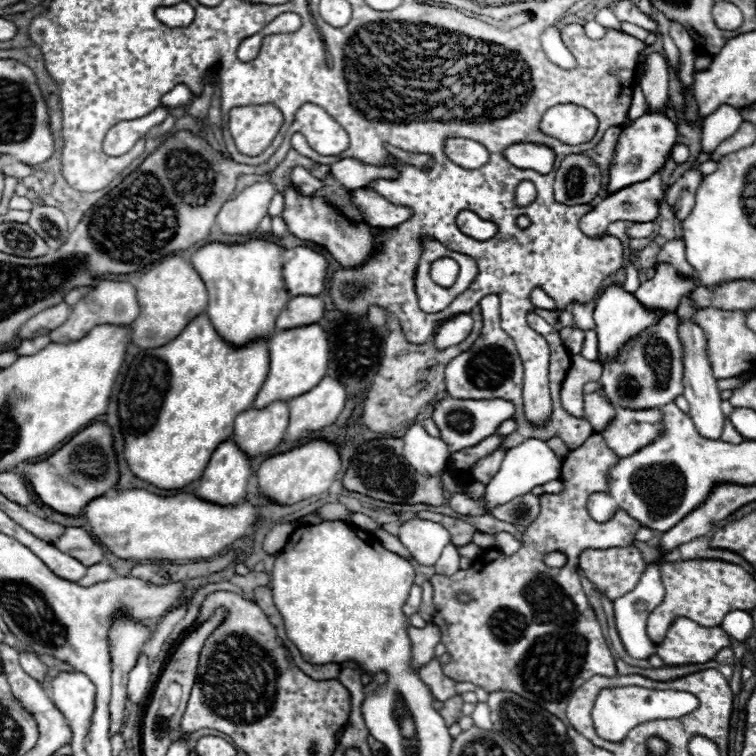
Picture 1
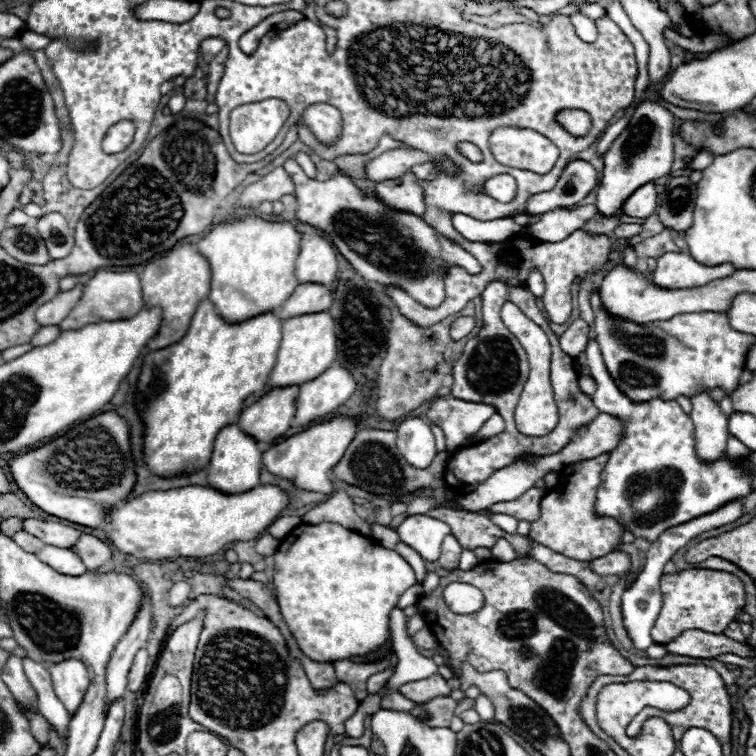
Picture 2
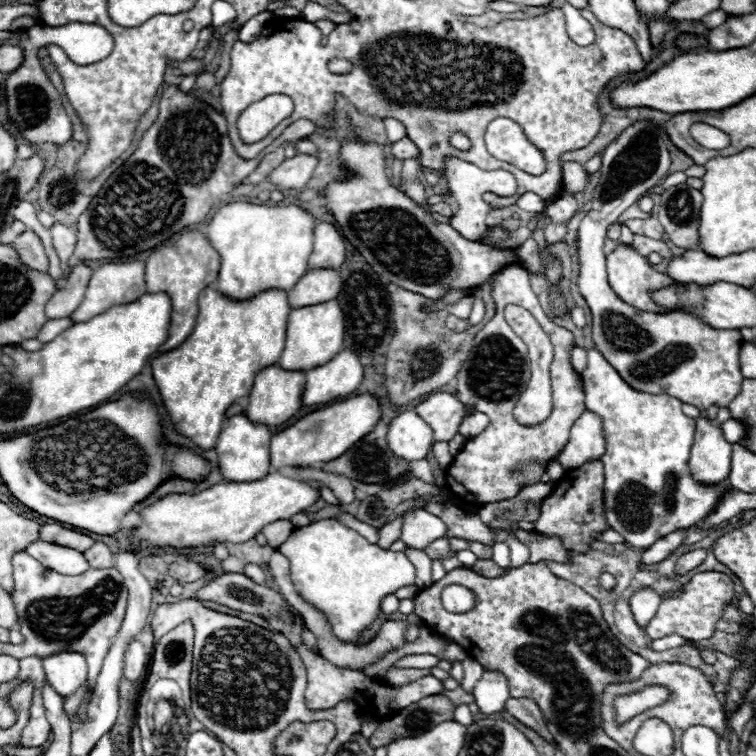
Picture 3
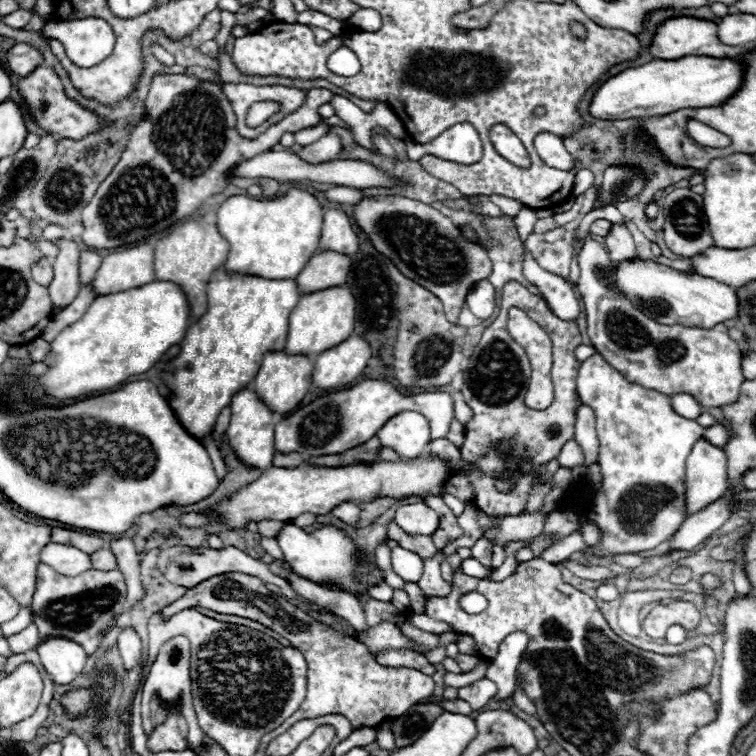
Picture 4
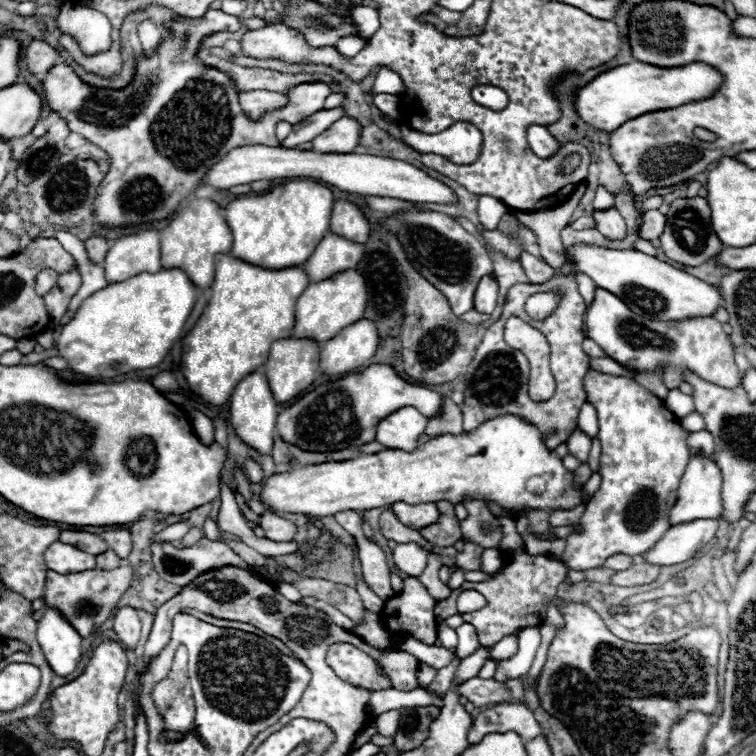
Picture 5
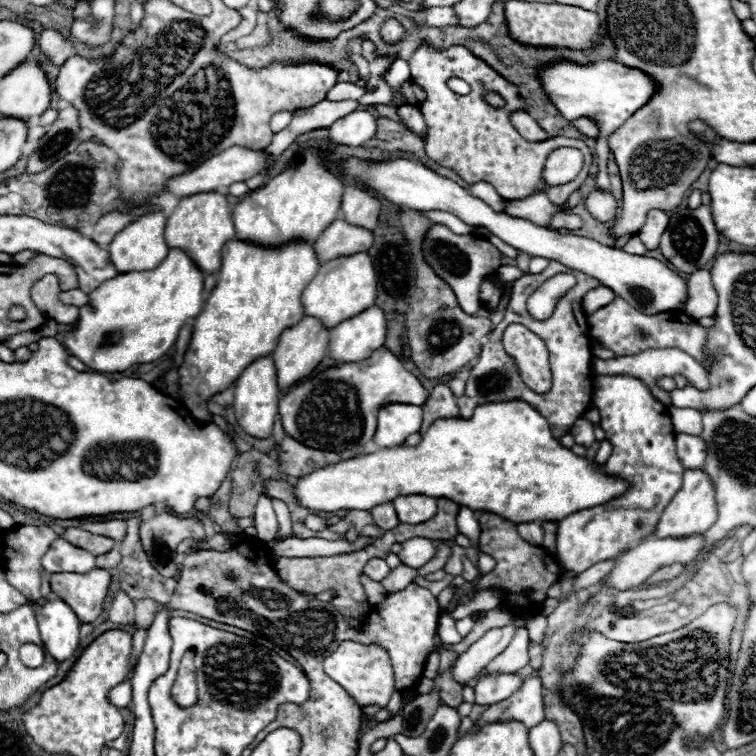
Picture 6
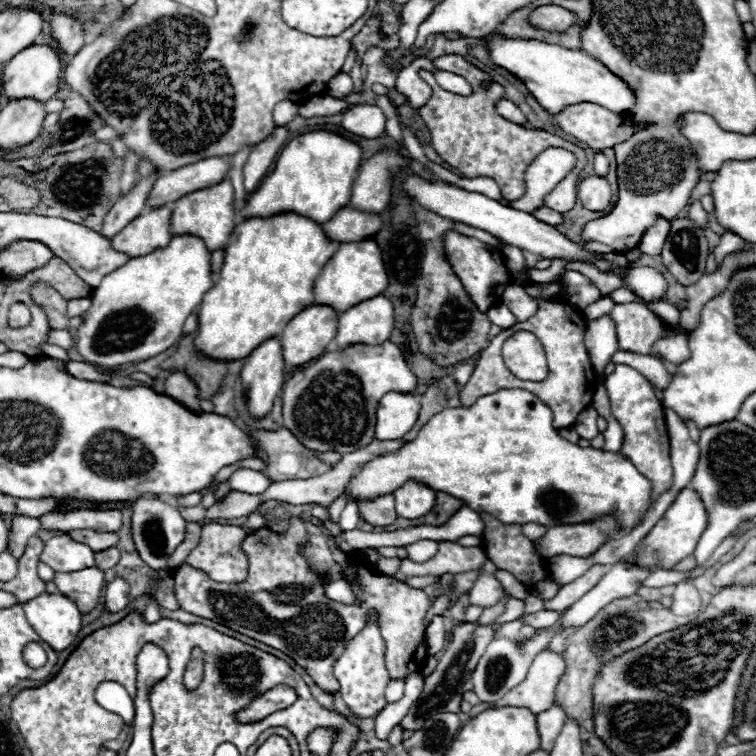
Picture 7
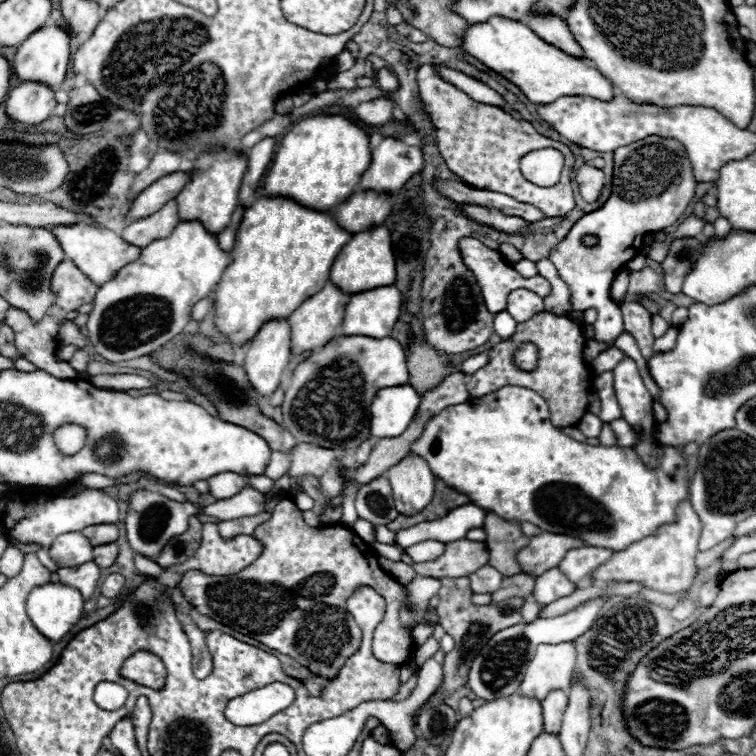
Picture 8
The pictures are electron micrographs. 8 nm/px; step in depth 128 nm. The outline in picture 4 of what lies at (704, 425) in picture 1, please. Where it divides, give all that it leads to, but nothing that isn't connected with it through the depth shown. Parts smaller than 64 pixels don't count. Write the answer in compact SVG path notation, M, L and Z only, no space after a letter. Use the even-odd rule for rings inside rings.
M700 438L686 460L686 508L694 514L728 492L724 450Z

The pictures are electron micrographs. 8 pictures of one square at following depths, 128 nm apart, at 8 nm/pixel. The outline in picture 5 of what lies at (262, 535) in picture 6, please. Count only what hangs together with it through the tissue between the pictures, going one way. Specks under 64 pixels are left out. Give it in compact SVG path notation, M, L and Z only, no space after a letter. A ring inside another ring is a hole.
M266 510L262 514L262 520L258 526L266 532L266 536L270 540L276 540L276 542L292 542L294 534L296 534L296 526L290 520L282 518L270 510Z

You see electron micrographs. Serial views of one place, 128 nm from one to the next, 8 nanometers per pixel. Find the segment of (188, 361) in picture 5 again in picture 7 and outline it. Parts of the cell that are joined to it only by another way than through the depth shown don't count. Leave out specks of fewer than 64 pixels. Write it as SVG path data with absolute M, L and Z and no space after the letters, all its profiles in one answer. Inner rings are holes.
M278 214L268 220L250 218L242 224L236 224L234 234L228 240L224 264L220 276L208 294L204 294L204 302L198 308L198 334L194 340L196 352L214 358L214 360L242 360L252 354L264 340L280 336L284 326L306 306L312 304L312 284L314 278L322 272L328 258L340 248L338 242L330 242L322 228L308 218L298 214ZM174 372L168 380L166 380L166 396L178 400L180 404L184 404L186 408L190 408L192 412L202 412L200 408L200 390L196 386L196 382L186 374L186 372Z

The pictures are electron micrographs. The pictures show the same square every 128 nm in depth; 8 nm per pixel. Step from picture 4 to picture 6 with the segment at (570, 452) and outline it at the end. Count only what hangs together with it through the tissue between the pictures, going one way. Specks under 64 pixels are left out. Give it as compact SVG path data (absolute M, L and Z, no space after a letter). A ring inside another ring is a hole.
M578 418L574 422L570 434L574 436L574 442L580 444L580 446L586 446L588 448L594 442L594 426L588 420L584 420L584 418Z

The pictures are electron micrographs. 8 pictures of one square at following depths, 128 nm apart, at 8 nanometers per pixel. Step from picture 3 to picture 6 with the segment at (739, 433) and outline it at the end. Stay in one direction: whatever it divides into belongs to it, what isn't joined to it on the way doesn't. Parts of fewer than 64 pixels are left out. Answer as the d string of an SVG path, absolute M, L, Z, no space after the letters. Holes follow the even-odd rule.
M676 434L676 450L684 468L702 468L706 460L706 442L700 436Z

